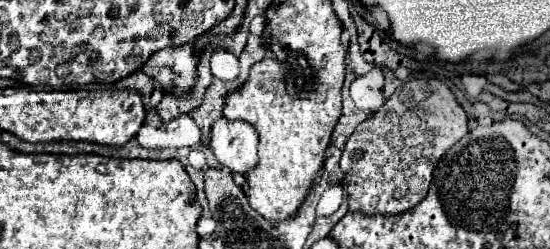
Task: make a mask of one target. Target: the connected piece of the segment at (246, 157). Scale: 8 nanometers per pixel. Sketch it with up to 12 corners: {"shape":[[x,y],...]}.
{"shape":[[242,119],[212,123],[210,149],[232,173],[256,165],[258,131]]}

